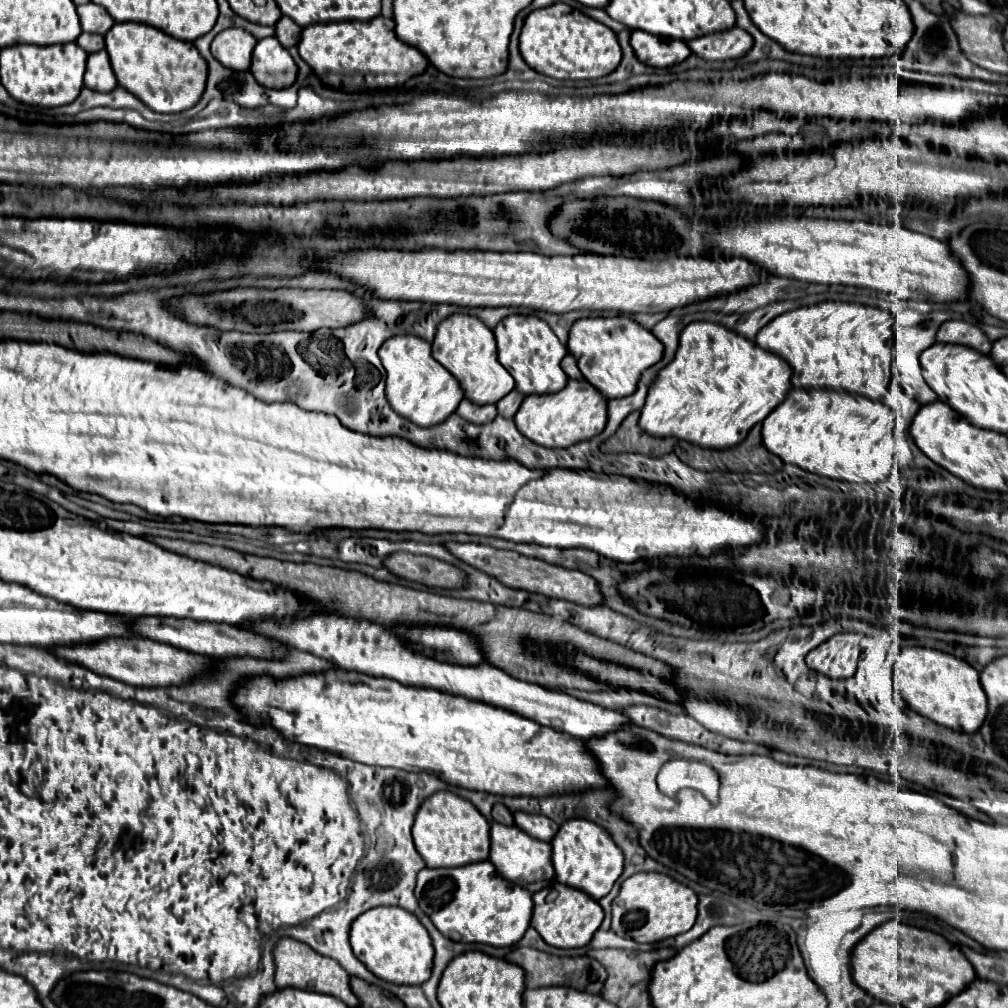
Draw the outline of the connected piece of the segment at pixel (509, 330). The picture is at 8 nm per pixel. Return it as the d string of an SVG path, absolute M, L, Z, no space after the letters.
M514 314L504 318L494 328L494 336L498 344L498 360L514 378L518 392L522 392L524 396L554 394L564 388L564 384L568 382L568 376L562 372L560 362L568 354L568 350L544 320L540 320L538 316Z

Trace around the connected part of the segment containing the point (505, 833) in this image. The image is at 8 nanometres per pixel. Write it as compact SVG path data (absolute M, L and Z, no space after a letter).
M496 824L490 828L490 862L496 866L500 876L504 876L512 884L520 884L530 894L546 888L554 880L552 868L552 846L548 842L530 838L516 826Z

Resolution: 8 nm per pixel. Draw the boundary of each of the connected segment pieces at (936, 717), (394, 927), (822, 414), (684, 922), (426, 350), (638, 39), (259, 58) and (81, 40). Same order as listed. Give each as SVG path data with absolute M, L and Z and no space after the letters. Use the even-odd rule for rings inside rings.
M902 648L894 664L894 690L900 692L914 712L956 732L978 732L987 716L987 696L980 686L978 672L964 660L940 650Z
M378 906L358 916L350 926L350 946L354 956L378 978L392 984L416 984L428 980L432 972L434 948L426 928L418 918L398 906Z
M796 390L762 422L764 446L806 472L832 480L876 484L890 476L894 454L894 420L884 402L836 392L836 390Z
M642 872L622 882L612 902L612 930L634 942L658 942L688 932L696 922L698 898L692 888L666 874Z
M394 336L392 340L386 340L380 348L380 360L388 372L386 398L392 410L418 426L428 428L442 424L464 398L458 380L434 360L432 346L418 336Z
M636 32L630 34L630 46L636 52L636 58L648 66L666 68L676 62L682 62L690 48L684 40L664 40L664 36L652 36L648 32Z
M272 36L256 44L250 72L266 88L286 88L296 82L298 68L288 50Z
M80 34L78 40L76 40L76 44L78 44L84 52L92 54L92 52L100 52L100 50L104 48L104 38L102 38L100 34Z

